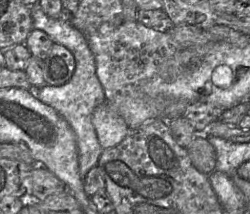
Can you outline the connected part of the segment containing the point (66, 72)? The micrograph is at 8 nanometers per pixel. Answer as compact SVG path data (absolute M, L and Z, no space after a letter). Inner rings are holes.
M53 43L44 63L45 82L51 86L61 86L67 83L76 66L74 55L65 46L58 43Z

